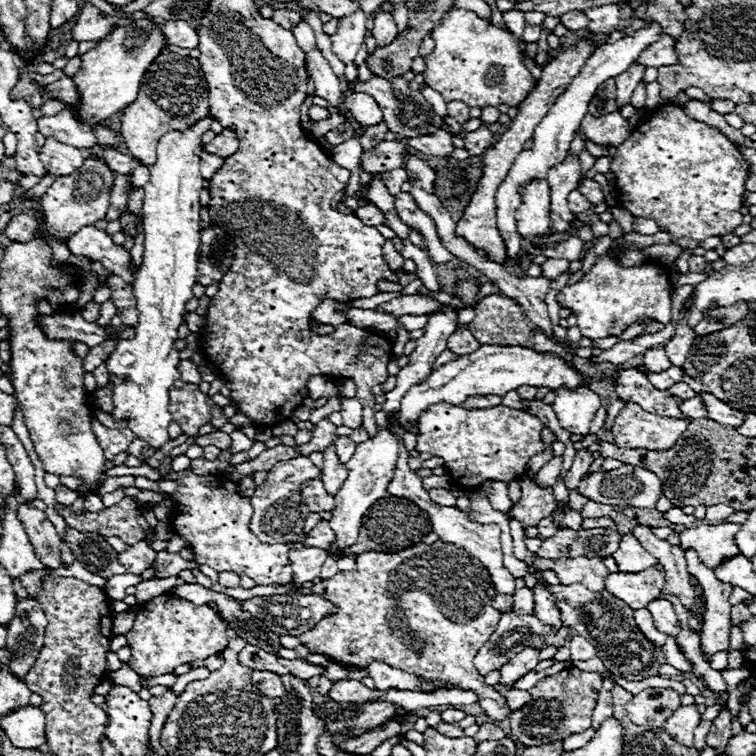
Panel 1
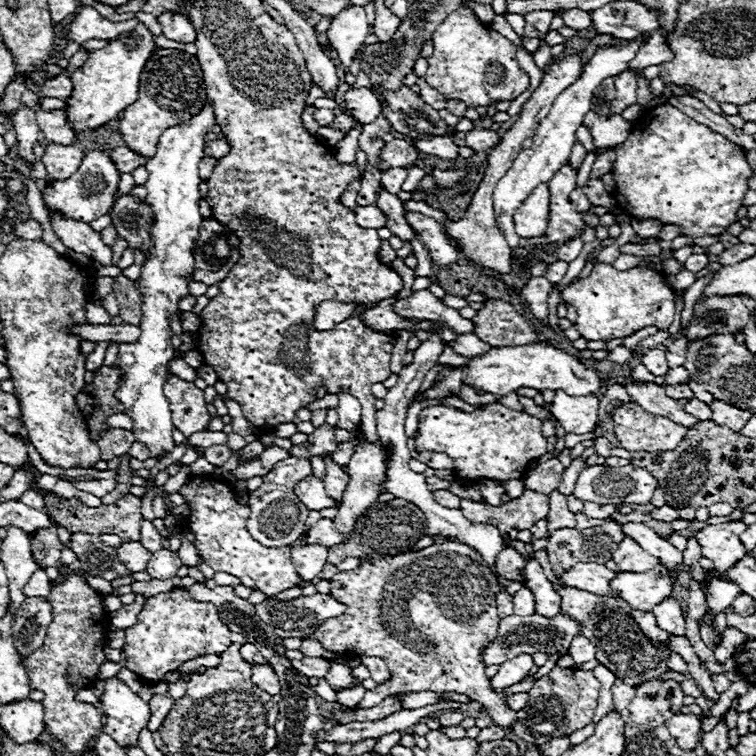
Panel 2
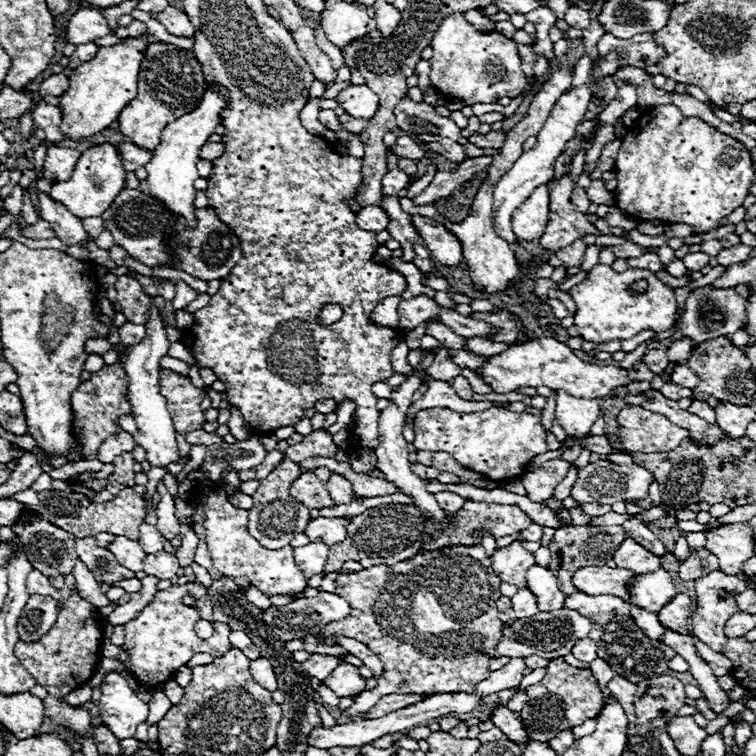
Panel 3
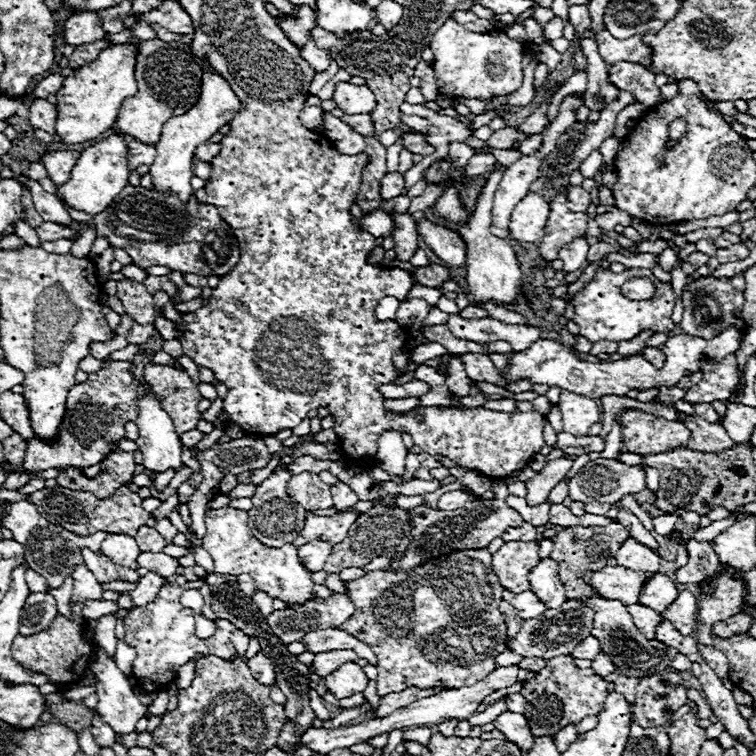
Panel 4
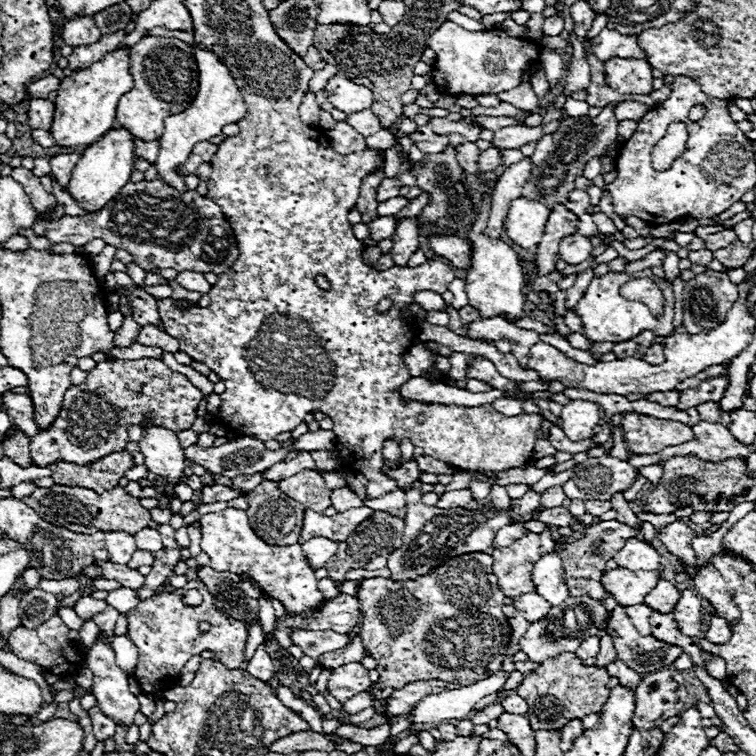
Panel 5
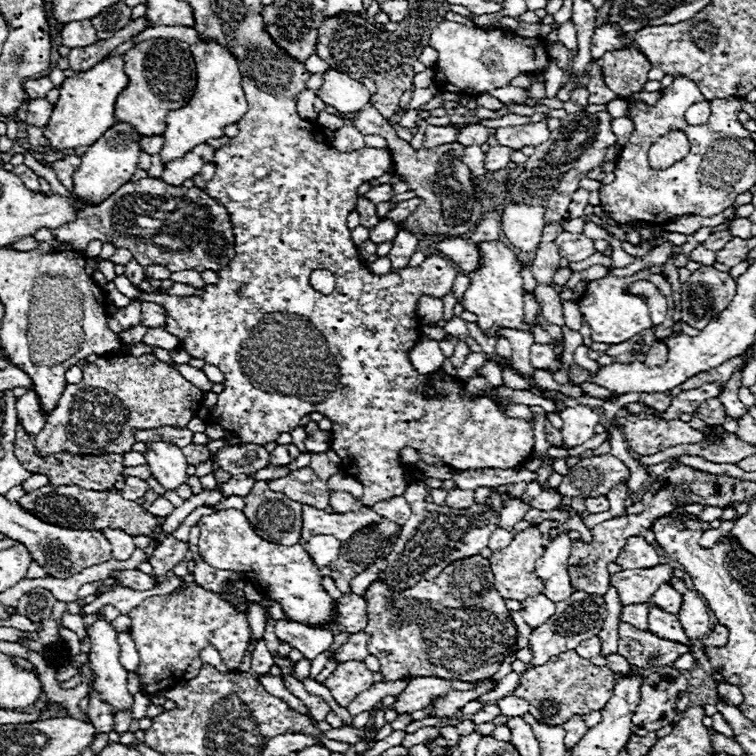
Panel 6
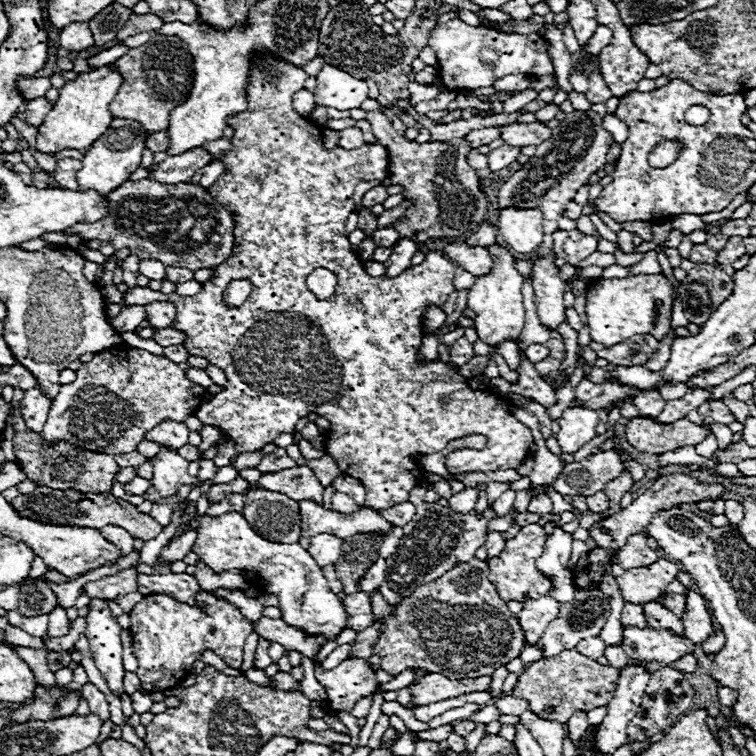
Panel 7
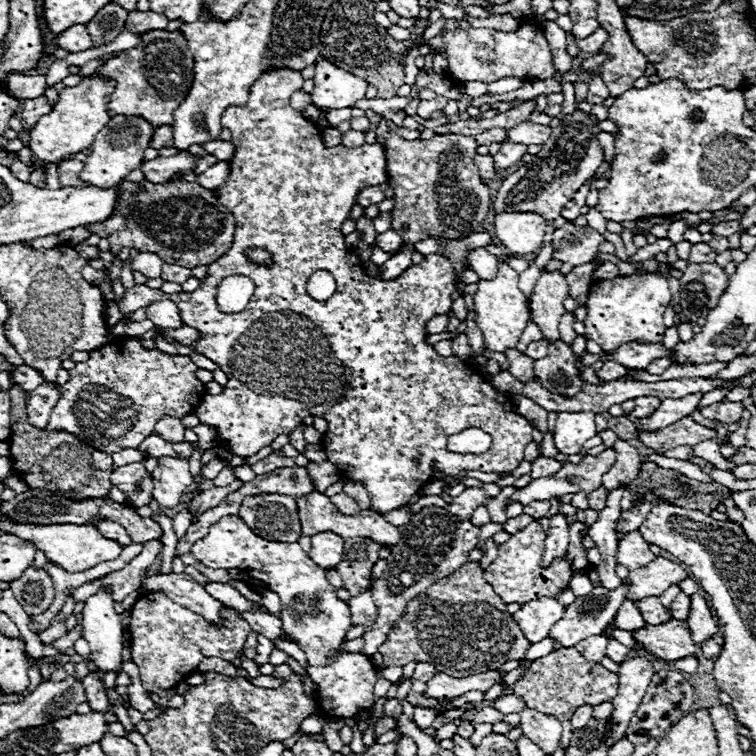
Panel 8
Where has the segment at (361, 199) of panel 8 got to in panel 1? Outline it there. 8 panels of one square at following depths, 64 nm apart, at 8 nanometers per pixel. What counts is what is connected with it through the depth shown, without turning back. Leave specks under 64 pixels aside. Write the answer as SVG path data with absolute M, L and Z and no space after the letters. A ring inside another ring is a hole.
M396 168L396 170L392 170L392 172L382 172L380 178L384 180L388 192L392 192L392 194L396 196L396 194L400 194L400 186L408 180L408 174L406 174L404 168Z

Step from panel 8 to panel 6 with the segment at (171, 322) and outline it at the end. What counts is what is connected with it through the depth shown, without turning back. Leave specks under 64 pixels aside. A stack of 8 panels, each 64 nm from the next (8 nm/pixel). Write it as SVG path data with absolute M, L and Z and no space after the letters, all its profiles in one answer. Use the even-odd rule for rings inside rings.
M142 302L142 326L160 328L166 324L166 310L154 302Z

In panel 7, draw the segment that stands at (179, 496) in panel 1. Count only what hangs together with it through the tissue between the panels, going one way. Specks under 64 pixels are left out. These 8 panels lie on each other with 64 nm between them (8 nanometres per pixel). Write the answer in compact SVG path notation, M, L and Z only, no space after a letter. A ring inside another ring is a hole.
M228 512L218 518L204 516L200 520L200 532L192 546L192 552L208 564L214 572L246 570L256 572L258 584L280 600L282 620L294 628L306 628L308 634L322 634L326 640L336 640L344 630L348 614L342 600L328 588L322 568L314 558L296 544L278 544L258 536L240 512Z

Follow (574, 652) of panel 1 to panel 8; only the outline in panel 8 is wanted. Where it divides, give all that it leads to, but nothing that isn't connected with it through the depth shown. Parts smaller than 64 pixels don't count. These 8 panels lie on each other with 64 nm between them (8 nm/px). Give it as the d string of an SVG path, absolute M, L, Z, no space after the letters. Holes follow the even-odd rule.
M590 636L590 638L584 638L576 644L576 650L586 658L586 660L592 660L596 664L602 662L602 658L606 656L606 644L608 644L608 638L606 636Z

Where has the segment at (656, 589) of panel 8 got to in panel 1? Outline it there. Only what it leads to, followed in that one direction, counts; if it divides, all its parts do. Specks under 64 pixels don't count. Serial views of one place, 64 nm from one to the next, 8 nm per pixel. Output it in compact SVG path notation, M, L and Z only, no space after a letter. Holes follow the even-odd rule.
M536 558L534 560L536 570L554 570L562 584L584 584L584 588L600 592L604 590L604 576L608 576L608 570L600 558L574 558L574 560L548 560L548 558Z

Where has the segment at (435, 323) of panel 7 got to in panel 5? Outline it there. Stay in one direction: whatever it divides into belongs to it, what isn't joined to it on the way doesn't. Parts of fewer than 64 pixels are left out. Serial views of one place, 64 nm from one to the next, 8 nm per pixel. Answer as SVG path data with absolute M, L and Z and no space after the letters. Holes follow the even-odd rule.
M428 290L416 292L416 294L414 294L414 302L420 304L420 308L424 308L424 312L444 310L444 300L442 300L442 296L436 294L436 292L428 292Z

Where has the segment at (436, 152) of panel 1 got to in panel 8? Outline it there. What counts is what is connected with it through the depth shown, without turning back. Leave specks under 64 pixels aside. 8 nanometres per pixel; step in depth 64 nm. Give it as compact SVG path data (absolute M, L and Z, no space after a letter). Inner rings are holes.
M478 154L478 156L474 156L474 162L476 162L476 166L478 166L478 170L480 170L480 176L482 176L484 180L492 180L492 178L496 176L494 158L492 158L490 154L488 154L488 156Z

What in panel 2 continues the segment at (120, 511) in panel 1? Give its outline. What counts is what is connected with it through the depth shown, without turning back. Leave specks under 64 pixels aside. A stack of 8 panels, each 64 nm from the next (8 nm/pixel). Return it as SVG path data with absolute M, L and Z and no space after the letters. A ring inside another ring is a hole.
M54 492L44 496L44 512L50 520L64 526L68 532L92 532L92 534L116 534L124 540L140 540L140 522L144 520L140 514L140 496L124 494L116 504L102 504L98 508L90 508L80 502L80 498L62 500Z

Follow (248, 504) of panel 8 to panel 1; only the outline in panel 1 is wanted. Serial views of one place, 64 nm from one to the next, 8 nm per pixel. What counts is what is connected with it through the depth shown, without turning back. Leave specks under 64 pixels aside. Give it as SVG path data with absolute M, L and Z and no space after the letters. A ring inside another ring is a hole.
M298 456L292 460L284 460L276 464L262 486L256 488L256 492L250 496L254 516L250 520L250 532L264 544L290 544L298 534L302 534L304 520L310 514L306 504L300 496L300 484L312 478L318 478L320 470L306 458Z

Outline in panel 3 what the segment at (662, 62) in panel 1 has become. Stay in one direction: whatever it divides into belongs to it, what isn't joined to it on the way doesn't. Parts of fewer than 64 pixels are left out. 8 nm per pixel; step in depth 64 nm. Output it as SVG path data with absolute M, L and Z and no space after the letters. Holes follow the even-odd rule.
M604 32L602 38L598 40L598 54L604 58L610 52L624 54L624 64L636 66L636 68L646 68L658 62L660 56L666 52L652 40L652 34L638 34L628 40L614 38L610 32Z

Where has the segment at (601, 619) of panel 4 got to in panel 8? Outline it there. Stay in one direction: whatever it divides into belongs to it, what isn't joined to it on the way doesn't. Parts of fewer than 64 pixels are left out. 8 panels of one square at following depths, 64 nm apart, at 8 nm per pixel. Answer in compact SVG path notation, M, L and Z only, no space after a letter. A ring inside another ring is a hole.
M670 620L668 624L632 632L632 636L640 644L644 644L644 650L650 650L652 654L664 660L680 660L686 656L696 656L698 650L698 646L692 642L686 620Z

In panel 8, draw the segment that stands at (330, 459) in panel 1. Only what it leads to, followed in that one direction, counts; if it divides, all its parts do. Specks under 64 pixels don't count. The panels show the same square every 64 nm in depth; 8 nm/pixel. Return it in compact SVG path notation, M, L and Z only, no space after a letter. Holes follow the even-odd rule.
M344 492L332 496L332 504L336 504L336 508L340 508L340 512L344 512L346 516L356 516L360 512L360 506L356 504L356 500L346 496Z

